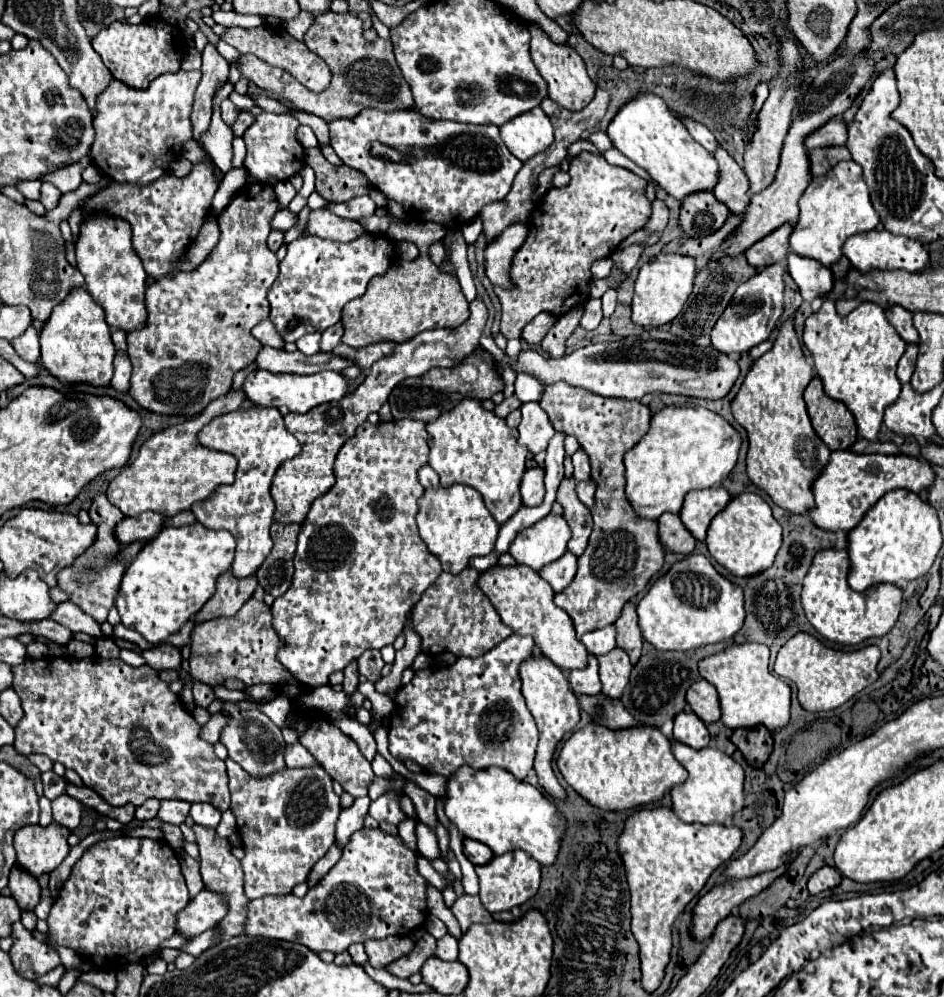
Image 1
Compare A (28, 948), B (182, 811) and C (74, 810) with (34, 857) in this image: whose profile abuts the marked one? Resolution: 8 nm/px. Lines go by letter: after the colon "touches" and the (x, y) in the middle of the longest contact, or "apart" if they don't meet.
A: apart
B: apart
C: touches (63, 826)

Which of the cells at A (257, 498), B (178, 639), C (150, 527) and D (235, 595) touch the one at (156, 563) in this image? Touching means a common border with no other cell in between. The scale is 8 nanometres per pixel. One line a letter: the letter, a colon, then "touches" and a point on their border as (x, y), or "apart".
A: touches (224, 530)
B: touches (178, 630)
C: touches (153, 536)
D: touches (214, 591)

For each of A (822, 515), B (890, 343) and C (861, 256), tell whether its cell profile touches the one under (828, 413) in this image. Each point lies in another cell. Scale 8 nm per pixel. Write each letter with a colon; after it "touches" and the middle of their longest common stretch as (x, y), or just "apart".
A: touches (840, 449)
B: touches (841, 401)
C: apart

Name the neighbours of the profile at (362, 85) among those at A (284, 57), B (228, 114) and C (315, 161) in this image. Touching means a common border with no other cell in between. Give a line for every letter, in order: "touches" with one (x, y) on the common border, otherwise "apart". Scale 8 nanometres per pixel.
A: touches (292, 74)
B: apart
C: apart

